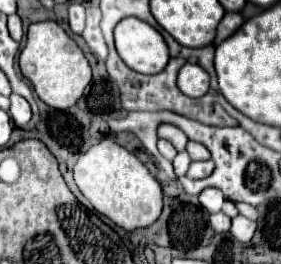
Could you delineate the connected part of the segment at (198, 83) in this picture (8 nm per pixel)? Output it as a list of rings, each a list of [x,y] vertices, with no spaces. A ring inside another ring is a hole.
[[[185,64],[179,70],[179,78],[177,78],[177,86],[185,96],[191,98],[201,98],[207,94],[209,90],[209,74],[199,66],[199,64]]]

